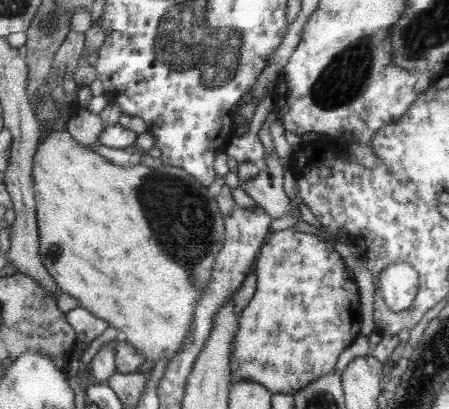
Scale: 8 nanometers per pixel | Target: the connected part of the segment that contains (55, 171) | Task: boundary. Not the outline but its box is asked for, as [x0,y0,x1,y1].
[33,127,226,362]

